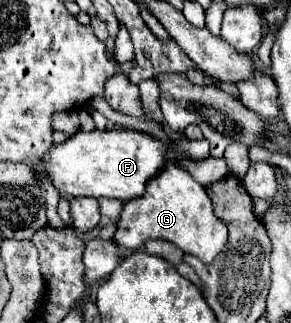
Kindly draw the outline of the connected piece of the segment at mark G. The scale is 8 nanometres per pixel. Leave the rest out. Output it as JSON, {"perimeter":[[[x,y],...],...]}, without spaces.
{"perimeter":[[[165,168],[159,178],[149,182],[145,194],[125,204],[121,220],[117,222],[115,242],[121,248],[139,250],[149,240],[165,240],[179,246],[185,254],[197,256],[203,264],[211,264],[227,244],[229,230],[213,212],[213,202],[205,188],[193,180],[193,176],[179,168]]]}

